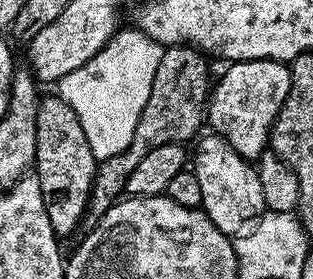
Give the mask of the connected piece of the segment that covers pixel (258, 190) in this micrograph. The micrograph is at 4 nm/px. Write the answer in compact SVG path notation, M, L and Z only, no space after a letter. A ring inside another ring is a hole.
M207 133L197 147L193 170L202 190L201 209L225 235L247 234L266 214L268 207L263 195L262 182L256 168L242 158L221 135ZM235 231L235 232L234 232Z

